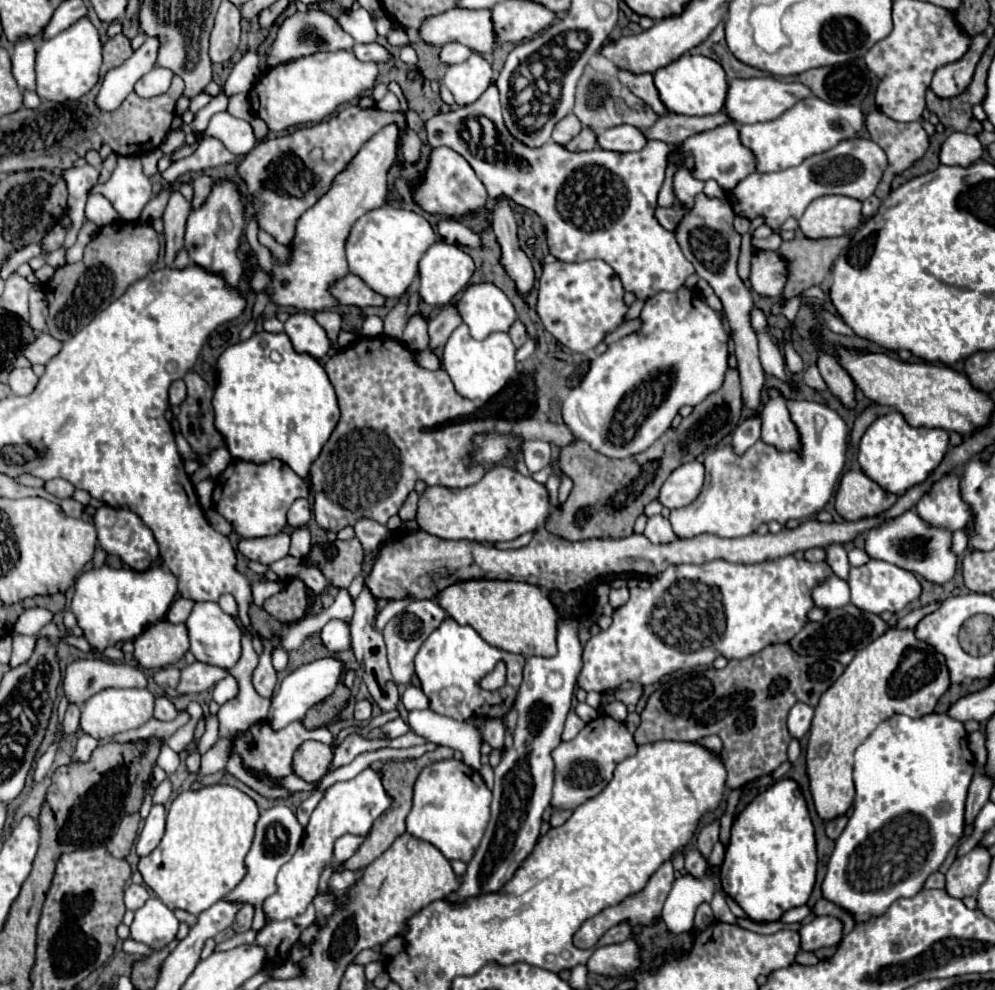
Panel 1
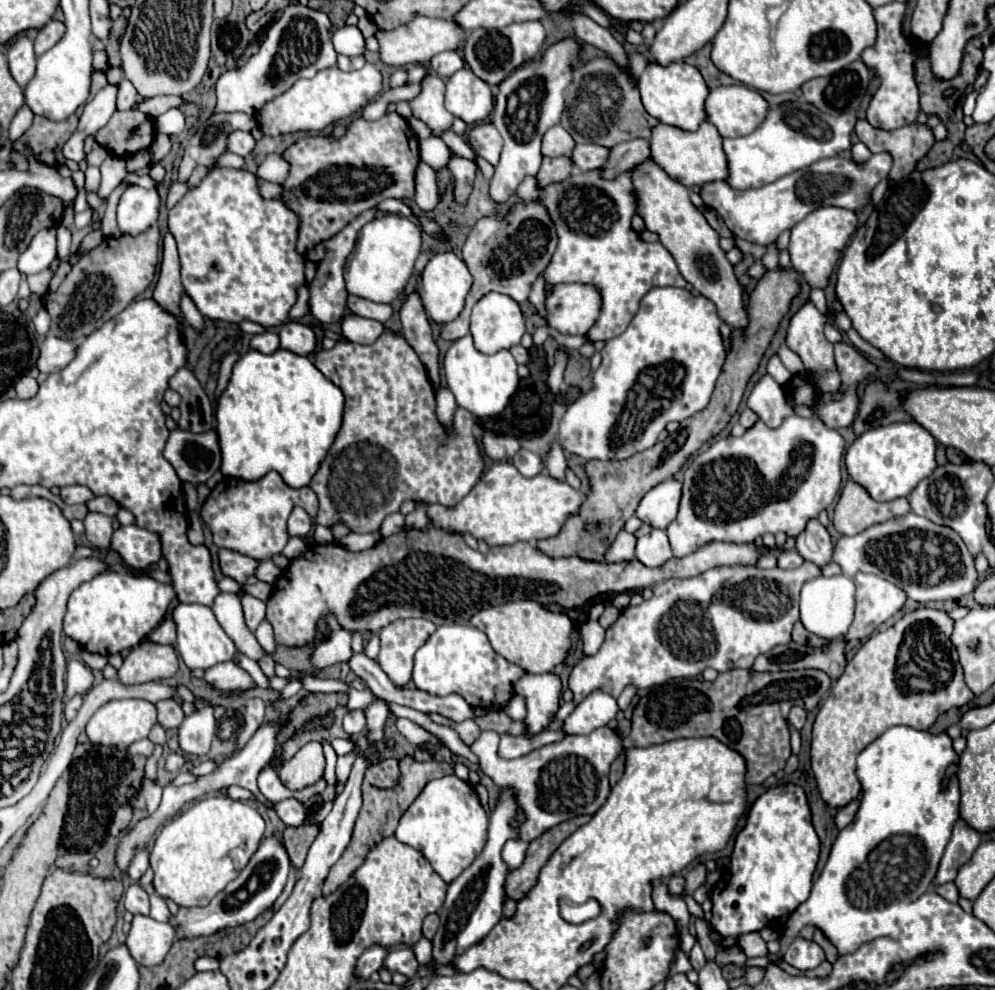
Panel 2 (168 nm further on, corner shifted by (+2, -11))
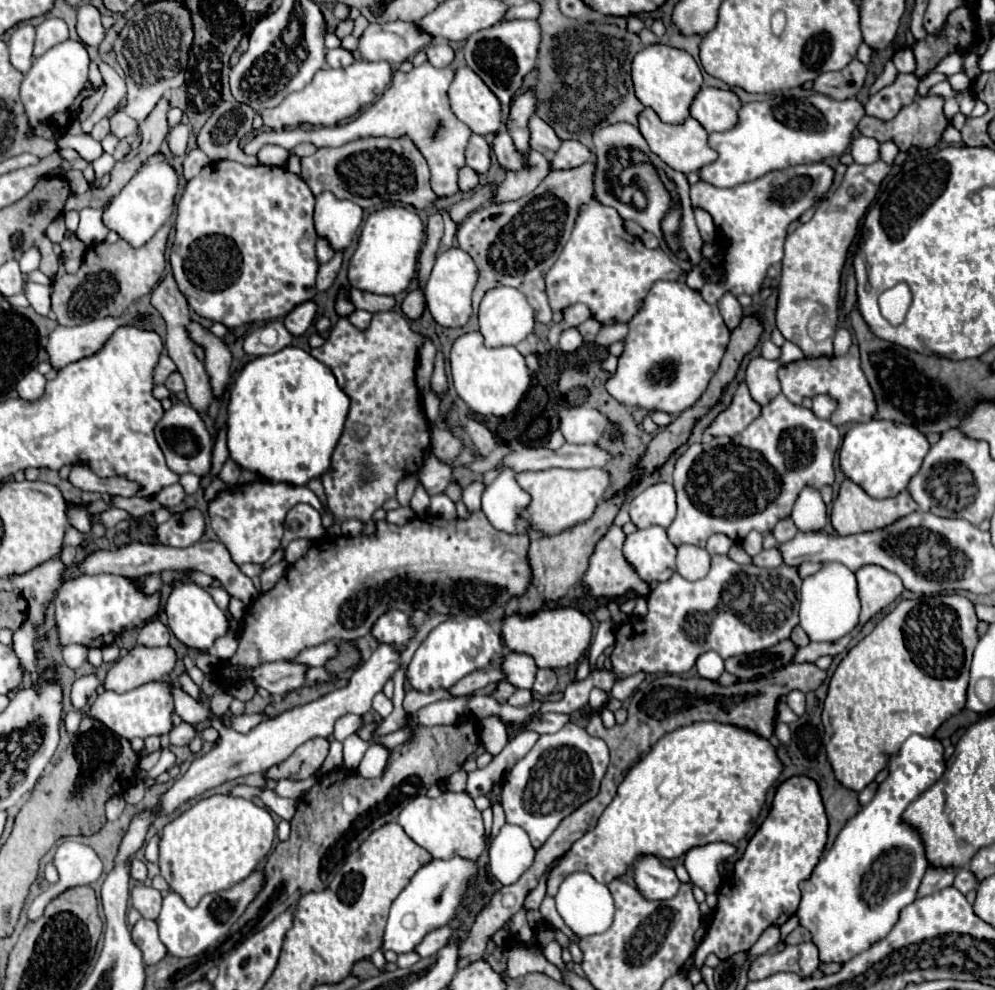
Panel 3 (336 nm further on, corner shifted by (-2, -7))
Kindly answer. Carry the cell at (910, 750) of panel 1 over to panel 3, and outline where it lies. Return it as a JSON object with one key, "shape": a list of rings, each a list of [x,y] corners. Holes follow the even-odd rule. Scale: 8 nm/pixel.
{"shape":[[[911,735],[897,753],[889,755],[889,775],[879,785],[871,803],[861,807],[861,811],[845,823],[831,851],[817,863],[811,879],[803,883],[803,897],[797,909],[797,917],[799,925],[811,931],[813,943],[817,945],[823,963],[845,963],[847,959],[859,955],[859,951],[865,951],[871,943],[883,939],[883,935],[887,935],[895,925],[899,911],[917,899],[921,879],[929,869],[929,861],[919,831],[903,821],[903,813],[909,803],[913,803],[921,793],[925,793],[941,779],[943,771],[945,755],[941,741],[935,737]]]}

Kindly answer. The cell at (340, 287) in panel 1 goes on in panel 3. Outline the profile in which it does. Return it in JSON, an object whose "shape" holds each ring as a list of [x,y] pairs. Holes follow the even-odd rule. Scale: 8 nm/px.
{"shape":[[[351,289],[351,303],[355,305],[355,309],[365,309],[371,313],[377,311],[391,311],[395,307],[395,299],[393,297],[385,297],[385,295],[373,295],[361,289]]]}

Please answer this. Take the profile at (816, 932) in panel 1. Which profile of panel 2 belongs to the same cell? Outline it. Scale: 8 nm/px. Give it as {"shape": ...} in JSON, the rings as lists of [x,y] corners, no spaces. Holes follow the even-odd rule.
{"shape":[[[797,937],[797,939],[791,941],[789,947],[785,949],[783,959],[785,959],[791,967],[795,967],[795,969],[807,971],[807,969],[819,967],[819,963],[825,961],[825,953],[823,953],[823,949],[821,949],[817,943],[805,941],[805,939]]]}

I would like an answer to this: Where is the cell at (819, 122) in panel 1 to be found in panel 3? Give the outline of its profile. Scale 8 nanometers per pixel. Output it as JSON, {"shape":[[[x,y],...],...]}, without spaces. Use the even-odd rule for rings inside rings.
{"shape":[[[819,93],[803,99],[775,95],[765,101],[745,103],[739,111],[739,123],[735,129],[709,135],[709,143],[719,153],[719,159],[703,167],[699,175],[715,187],[735,187],[755,181],[775,169],[817,163],[833,155],[843,155],[863,115],[863,105],[857,99],[839,103]]]}

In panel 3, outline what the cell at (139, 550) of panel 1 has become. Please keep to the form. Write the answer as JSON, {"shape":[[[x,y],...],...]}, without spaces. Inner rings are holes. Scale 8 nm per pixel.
{"shape":[[[197,509],[175,513],[169,521],[157,525],[157,541],[169,547],[189,547],[201,539],[205,531],[203,515]]]}

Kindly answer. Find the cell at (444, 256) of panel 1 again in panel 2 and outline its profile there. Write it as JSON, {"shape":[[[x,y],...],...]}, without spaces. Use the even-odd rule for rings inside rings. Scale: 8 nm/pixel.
{"shape":[[[453,251],[449,253],[437,253],[427,267],[421,273],[421,283],[419,283],[419,293],[421,293],[421,301],[423,307],[427,311],[427,315],[435,321],[435,323],[451,323],[453,319],[459,317],[459,313],[465,307],[465,297],[471,289],[473,277],[467,269],[467,265],[463,263],[463,259],[459,259]]]}

